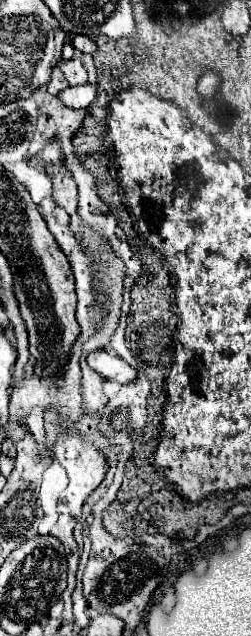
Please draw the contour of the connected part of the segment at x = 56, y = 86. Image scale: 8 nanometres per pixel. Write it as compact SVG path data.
M55 67L55 69L53 69L53 73L51 73L51 83L47 85L49 93L51 93L51 95L59 95L59 93L61 93L61 91L65 91L67 87L69 87L67 79L63 77L61 69L59 69L59 67Z

